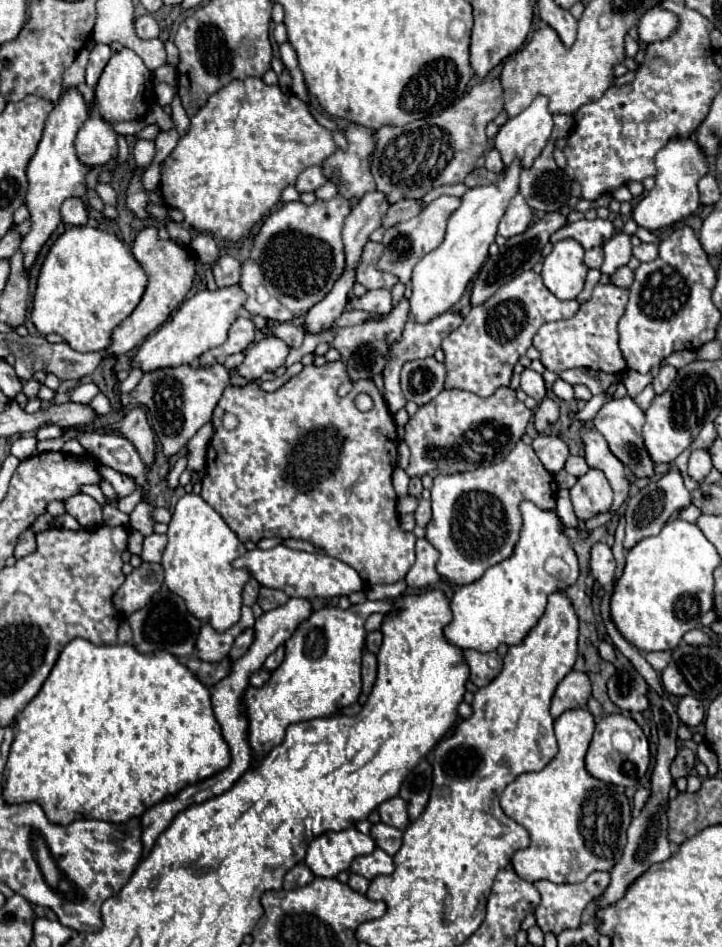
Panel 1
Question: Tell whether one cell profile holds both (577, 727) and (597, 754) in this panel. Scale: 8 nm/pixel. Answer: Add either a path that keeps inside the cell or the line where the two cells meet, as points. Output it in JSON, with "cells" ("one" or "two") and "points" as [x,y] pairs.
{"cells":"two","points":[[596,721],[595,731],[585,756],[586,769],[591,776],[609,784],[624,786],[626,789]]}

